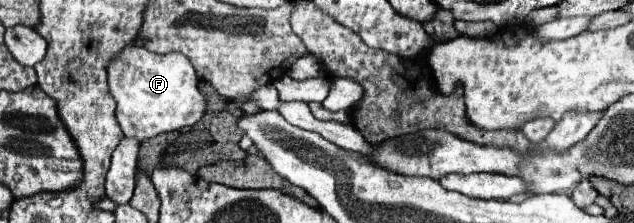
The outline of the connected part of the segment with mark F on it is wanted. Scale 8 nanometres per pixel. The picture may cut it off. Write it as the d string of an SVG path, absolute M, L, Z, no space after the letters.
M135 44L127 46L119 54L115 54L115 58L111 60L109 70L107 70L107 82L109 82L109 92L111 92L113 100L117 102L119 126L121 126L125 138L135 138L137 142L149 140L163 132L193 126L201 120L201 116L205 112L205 98L197 88L199 80L195 76L195 70L191 68L191 62L187 60L187 56L183 56L179 52L155 54L143 46L135 46Z

